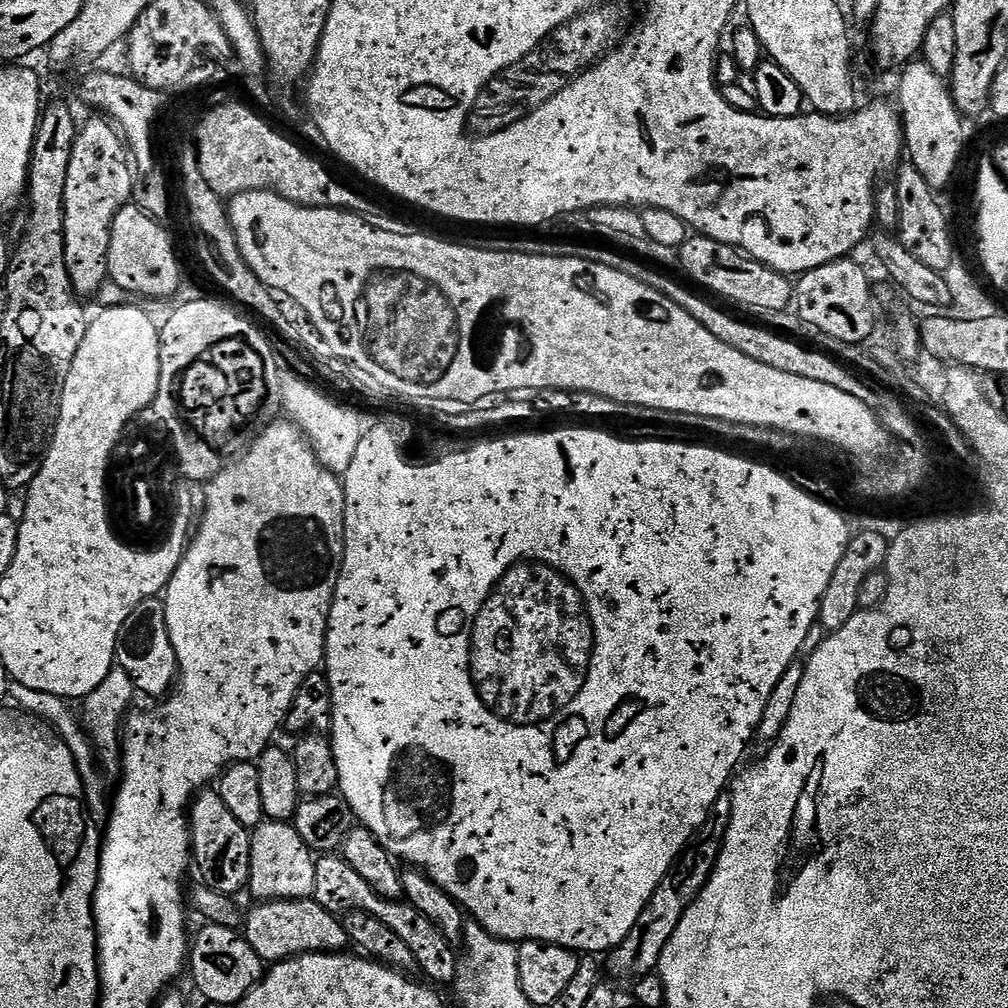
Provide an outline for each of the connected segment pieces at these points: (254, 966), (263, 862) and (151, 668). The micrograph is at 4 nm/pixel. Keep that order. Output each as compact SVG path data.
M209 923L205 925L204 928L199 929L191 941L190 972L191 968L192 976L196 979L197 990L200 991L210 1003L232 1004L232 1006L239 1005L241 1000L247 998L250 989L255 988L256 985L263 980L266 971L264 961L258 958L258 954L254 954L254 950L239 931Z
M265 822L252 832L252 869L250 882L247 886L249 893L253 892L260 902L270 900L306 900L314 890L314 870L317 857L306 842L299 837L298 830L288 822Z
M163 599L143 600L126 618L120 631L120 643L116 646L116 664L133 680L137 693L164 698L173 691L178 680L176 651L170 642L170 630L166 622L166 606Z

